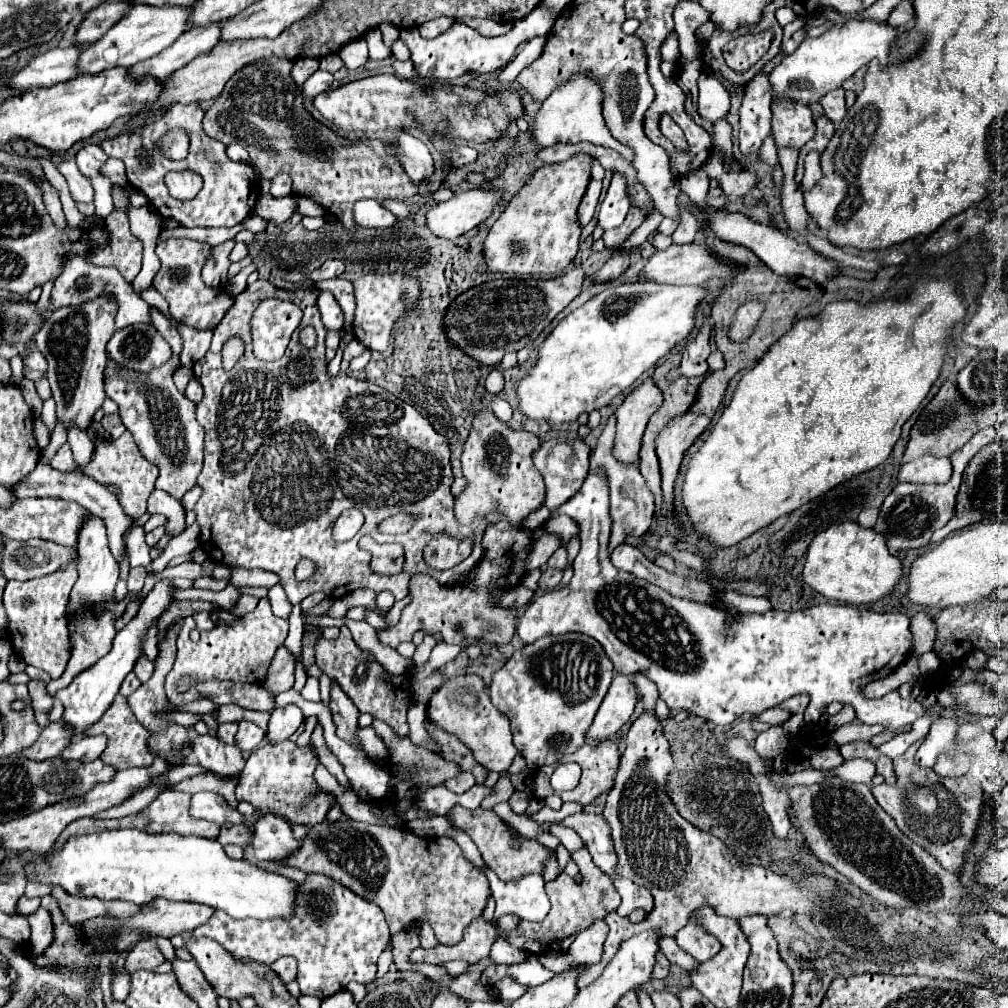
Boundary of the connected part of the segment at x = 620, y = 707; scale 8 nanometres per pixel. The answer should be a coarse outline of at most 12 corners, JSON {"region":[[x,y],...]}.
{"region":[[616,674],[586,732],[612,738],[632,716],[636,688]]}

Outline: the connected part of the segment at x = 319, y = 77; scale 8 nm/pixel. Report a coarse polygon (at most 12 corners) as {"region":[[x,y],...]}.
{"region":[[318,70],[302,84],[302,94],[314,98],[326,92],[334,74]]}

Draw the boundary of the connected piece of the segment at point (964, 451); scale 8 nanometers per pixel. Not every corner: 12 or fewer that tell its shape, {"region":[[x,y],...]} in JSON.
{"region":[[984,446],[952,454],[940,486],[896,484],[874,530],[890,550],[922,548],[954,514],[962,472]]}

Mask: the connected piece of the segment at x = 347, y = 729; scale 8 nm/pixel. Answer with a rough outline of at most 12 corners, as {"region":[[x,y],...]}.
{"region":[[336,682],[330,690],[336,734],[358,746],[360,712]]}

